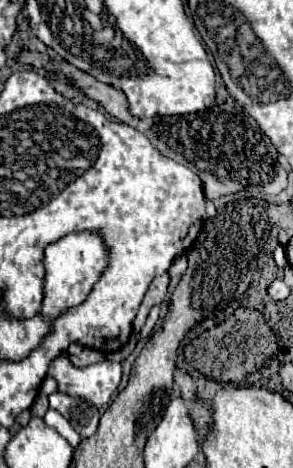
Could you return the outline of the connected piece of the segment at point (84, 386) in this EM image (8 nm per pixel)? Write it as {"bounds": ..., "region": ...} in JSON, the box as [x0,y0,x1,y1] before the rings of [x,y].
{"bounds":[48,354,122,408],"region":[[[60,354],[52,360],[48,374],[56,378],[60,392],[80,396],[100,408],[116,392],[122,378],[122,366],[104,359],[97,365],[74,368],[68,356]]]}

